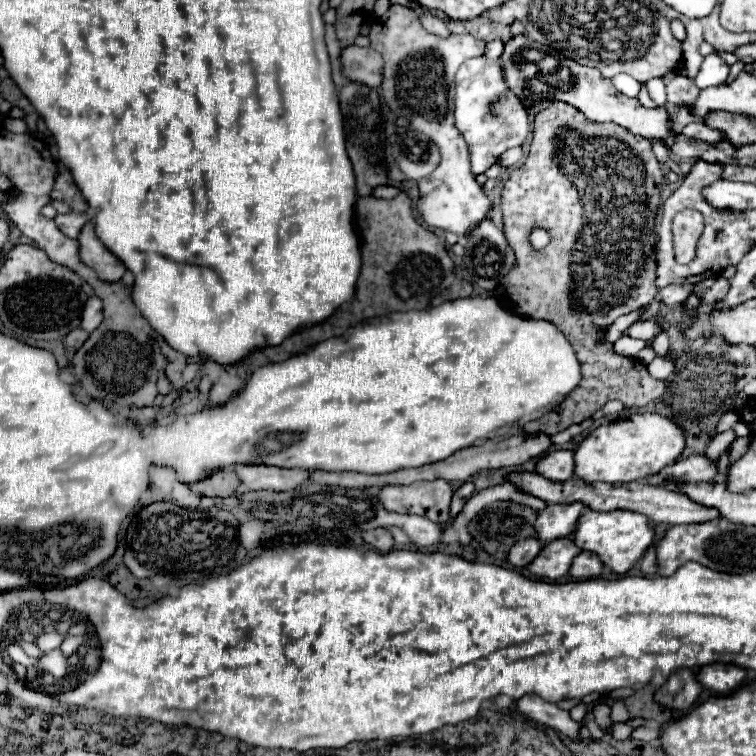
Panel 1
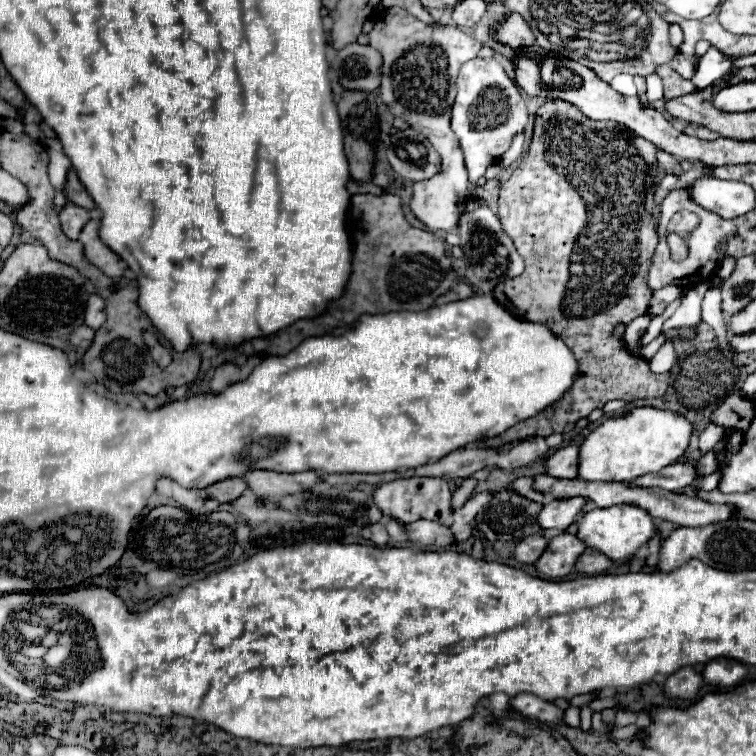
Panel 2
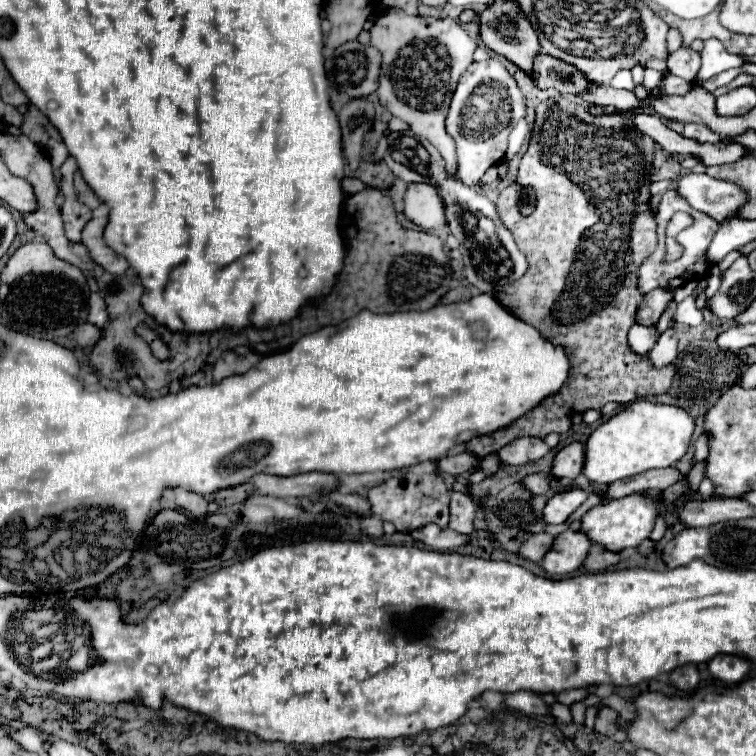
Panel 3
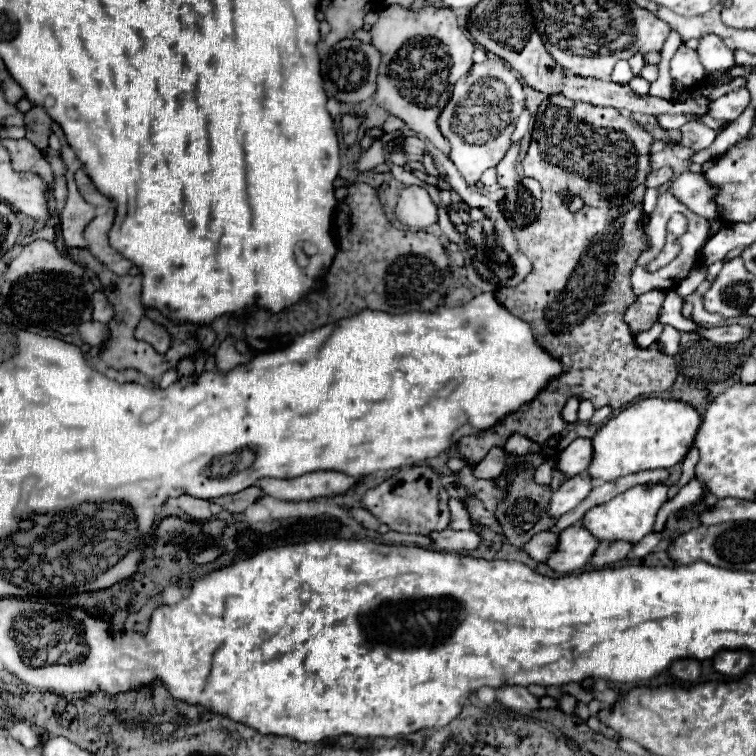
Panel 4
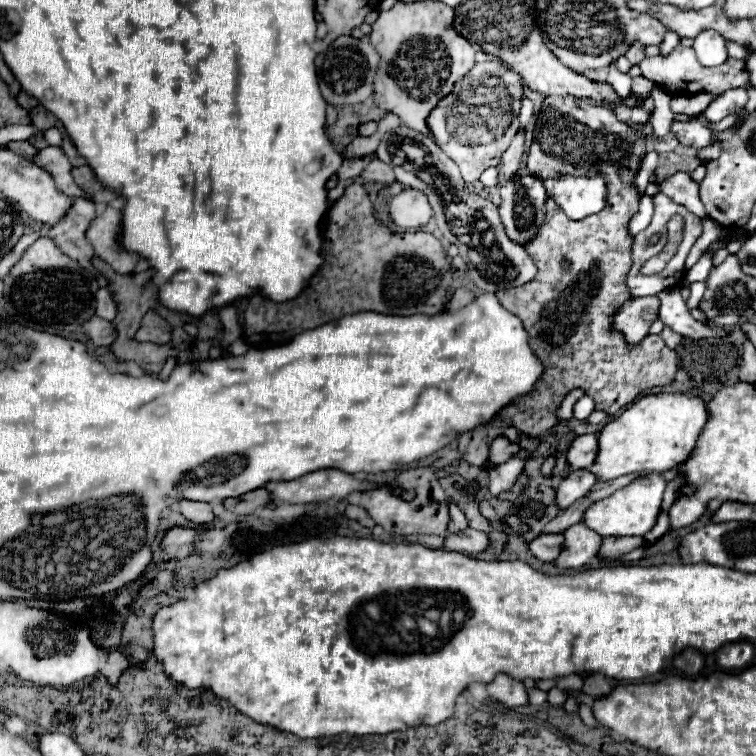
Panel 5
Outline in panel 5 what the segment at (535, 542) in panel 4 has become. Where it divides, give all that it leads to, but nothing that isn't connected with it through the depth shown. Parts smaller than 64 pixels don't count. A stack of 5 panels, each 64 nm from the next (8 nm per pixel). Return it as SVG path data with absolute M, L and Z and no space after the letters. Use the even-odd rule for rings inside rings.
M540 534L528 544L528 548L538 560L552 562L558 558L558 554L564 548L564 536L562 534Z

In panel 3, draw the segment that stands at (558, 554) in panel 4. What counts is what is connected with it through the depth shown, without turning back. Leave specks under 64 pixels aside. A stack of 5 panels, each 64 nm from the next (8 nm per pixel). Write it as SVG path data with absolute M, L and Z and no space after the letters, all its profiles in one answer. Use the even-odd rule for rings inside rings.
M566 530L554 538L552 548L544 554L540 566L550 574L568 574L582 566L592 542L586 534Z

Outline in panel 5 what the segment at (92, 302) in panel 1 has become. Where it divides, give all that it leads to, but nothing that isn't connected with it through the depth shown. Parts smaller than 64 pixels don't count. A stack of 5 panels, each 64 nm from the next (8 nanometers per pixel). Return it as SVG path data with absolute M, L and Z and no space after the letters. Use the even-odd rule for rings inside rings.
M100 288L96 292L96 316L104 318L104 320L114 320L116 316L116 304L110 298L110 292L106 288Z

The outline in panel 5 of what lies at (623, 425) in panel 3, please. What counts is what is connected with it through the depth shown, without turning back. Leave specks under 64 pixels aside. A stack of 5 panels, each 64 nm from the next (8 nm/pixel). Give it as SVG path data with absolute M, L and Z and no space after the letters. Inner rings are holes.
M688 394L644 396L622 416L608 422L600 434L576 436L566 452L566 460L572 470L588 470L594 464L590 470L598 480L614 480L634 472L662 472L662 468L670 470L690 456L706 418L708 412L700 398Z

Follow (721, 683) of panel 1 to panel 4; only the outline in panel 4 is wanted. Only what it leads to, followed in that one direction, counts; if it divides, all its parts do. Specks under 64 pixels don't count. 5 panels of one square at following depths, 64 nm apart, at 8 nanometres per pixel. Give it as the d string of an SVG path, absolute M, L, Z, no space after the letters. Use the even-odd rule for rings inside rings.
M722 650L712 658L712 668L728 678L742 676L750 668L750 652L746 650Z

